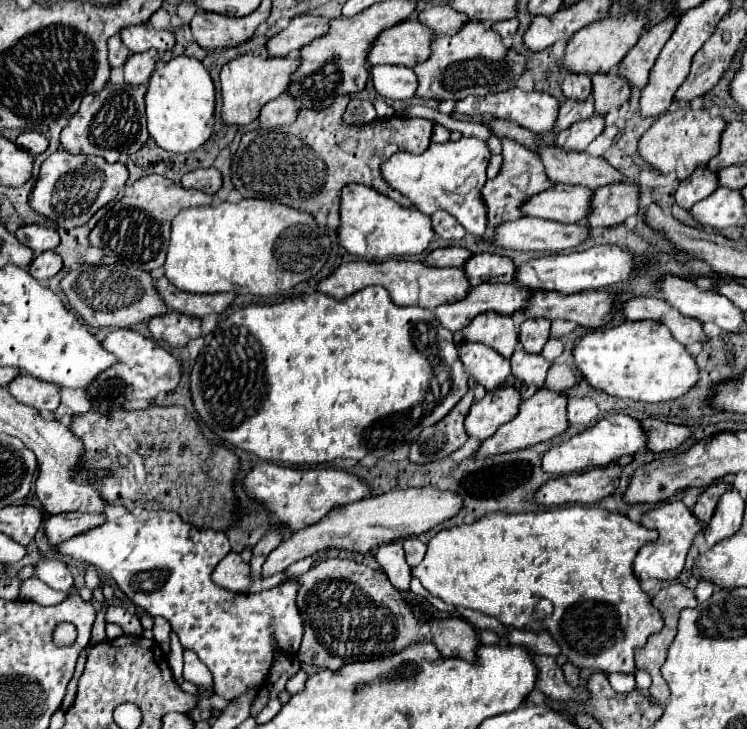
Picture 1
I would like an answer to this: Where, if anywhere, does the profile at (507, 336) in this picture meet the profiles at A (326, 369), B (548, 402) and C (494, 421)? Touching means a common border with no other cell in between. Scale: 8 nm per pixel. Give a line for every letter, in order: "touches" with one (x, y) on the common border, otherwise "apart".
A: touches (453, 341)
B: apart
C: apart

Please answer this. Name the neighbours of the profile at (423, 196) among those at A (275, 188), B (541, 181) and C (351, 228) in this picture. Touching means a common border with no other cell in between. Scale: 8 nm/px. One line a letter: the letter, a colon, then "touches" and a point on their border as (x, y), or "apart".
A: touches (394, 187)
B: touches (481, 196)
C: touches (421, 211)

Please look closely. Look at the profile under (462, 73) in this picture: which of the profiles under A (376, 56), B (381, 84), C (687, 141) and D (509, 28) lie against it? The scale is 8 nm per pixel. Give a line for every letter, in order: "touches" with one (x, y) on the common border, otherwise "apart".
A: touches (429, 56)
B: touches (417, 81)
C: apart
D: touches (495, 31)

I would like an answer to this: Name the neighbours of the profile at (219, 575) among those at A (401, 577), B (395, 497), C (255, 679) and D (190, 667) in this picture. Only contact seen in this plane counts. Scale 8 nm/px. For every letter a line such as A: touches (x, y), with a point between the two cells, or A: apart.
A: touches (391, 582)
B: touches (271, 574)
C: touches (298, 611)
D: apart

